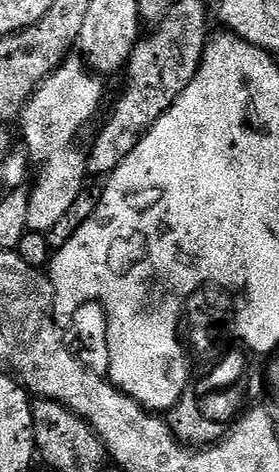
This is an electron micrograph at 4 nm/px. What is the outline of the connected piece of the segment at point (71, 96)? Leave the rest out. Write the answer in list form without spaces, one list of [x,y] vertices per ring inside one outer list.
[[[71,57],[64,60],[41,83],[22,111],[20,124],[22,123],[22,135],[26,138],[25,146],[31,160],[37,164],[34,187],[32,183],[29,188],[29,230],[43,233],[50,231],[52,225],[57,225],[60,217],[68,213],[76,197],[80,197],[87,186],[87,152],[78,148],[78,138],[102,107],[102,98],[106,95],[106,87],[102,82],[103,76],[91,70],[85,58]]]

